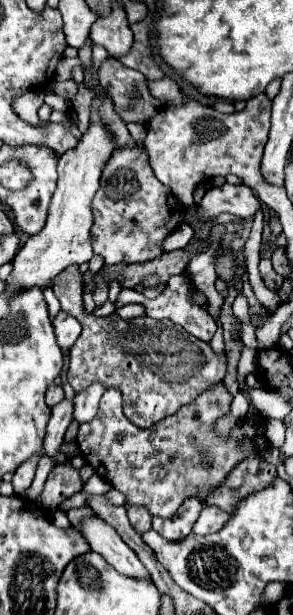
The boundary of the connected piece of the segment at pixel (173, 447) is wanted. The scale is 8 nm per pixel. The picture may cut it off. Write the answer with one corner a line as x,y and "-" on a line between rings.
223,382
209,386
191,404
181,406
173,416
143,430
139,426
129,426
123,414
121,392
117,388
107,388
97,416
79,426
77,446
87,464
91,464
103,480
109,480
115,490
127,496
127,506
141,504
147,506
153,516
169,518
187,498
205,498
213,488
225,482
239,462
265,448
263,416
257,416
257,422
239,422
237,428
231,428
229,436
219,436
215,432
215,422
229,414
231,400
233,396

